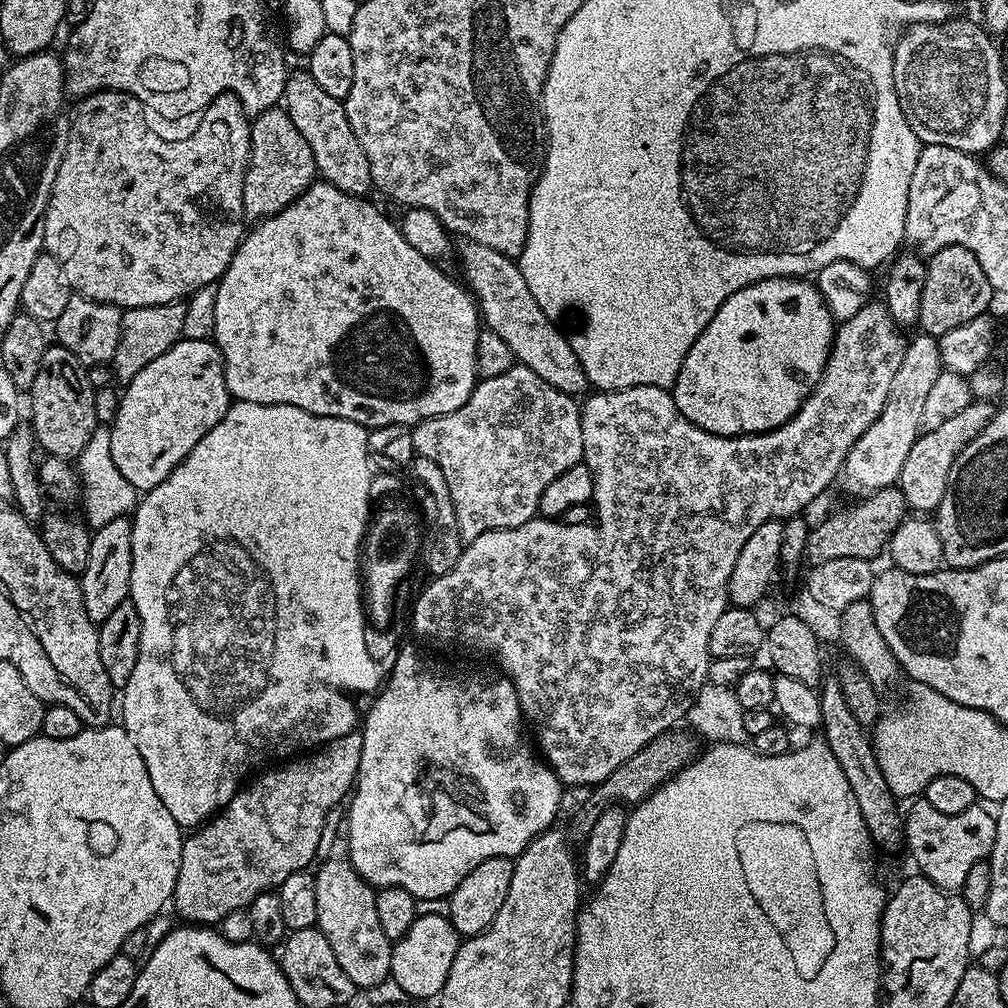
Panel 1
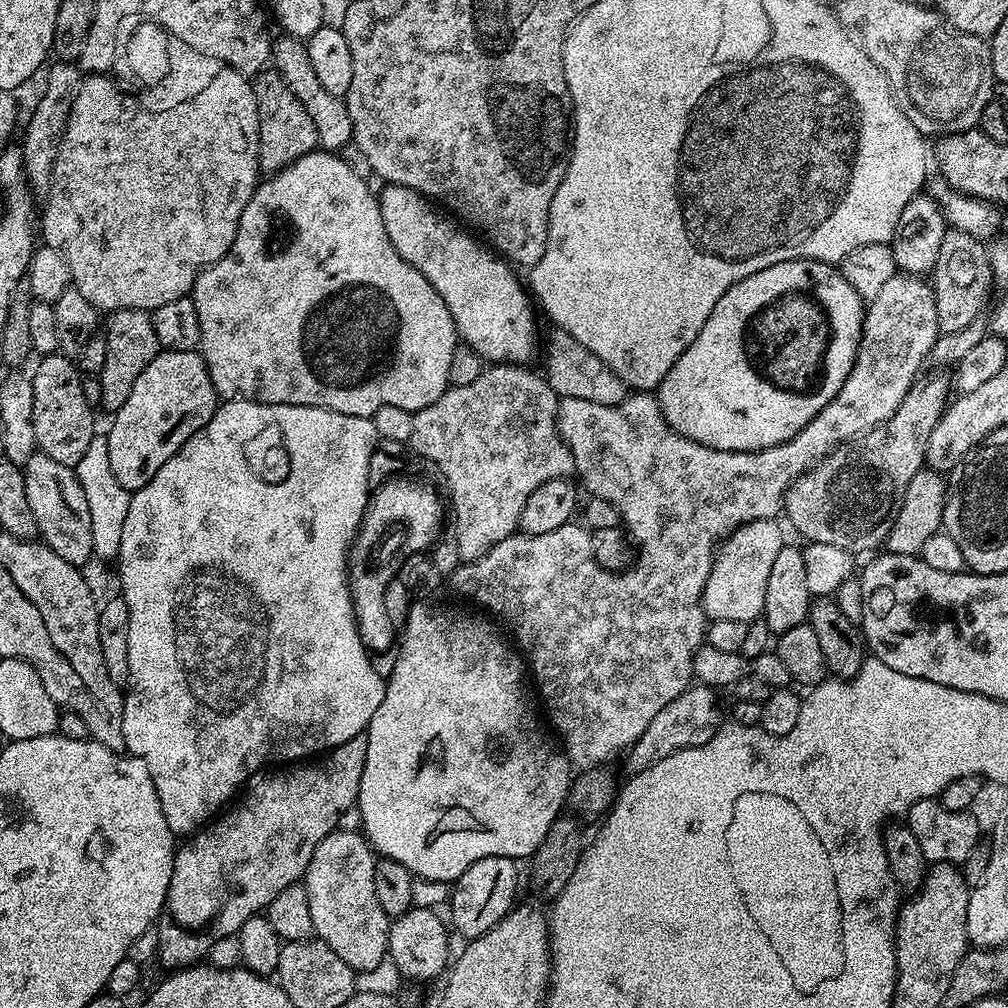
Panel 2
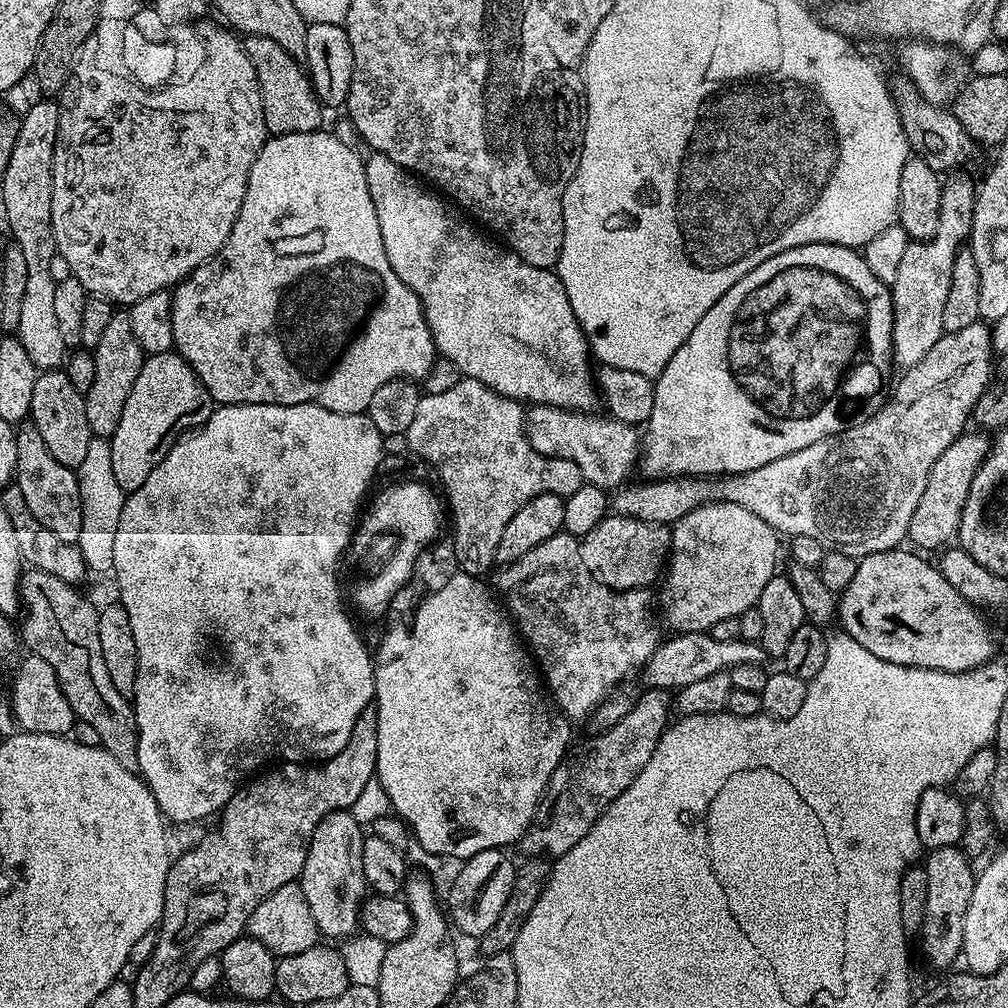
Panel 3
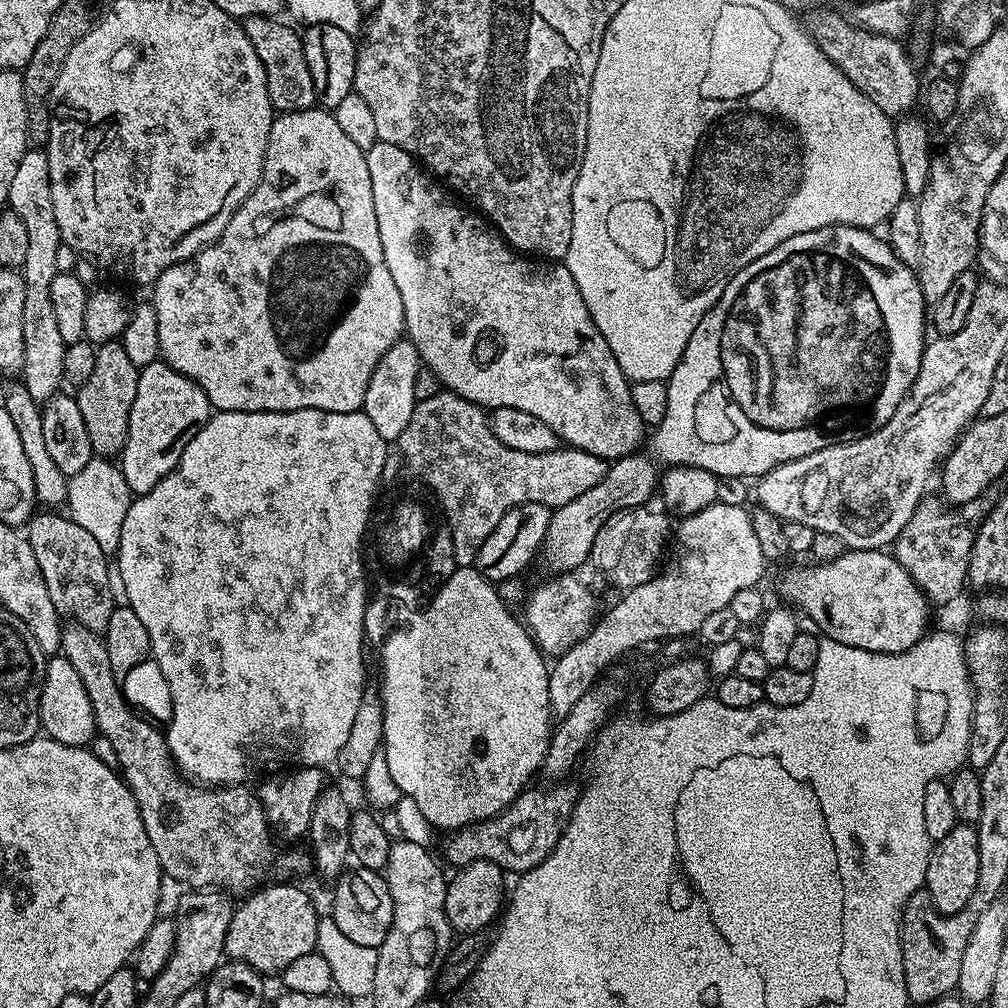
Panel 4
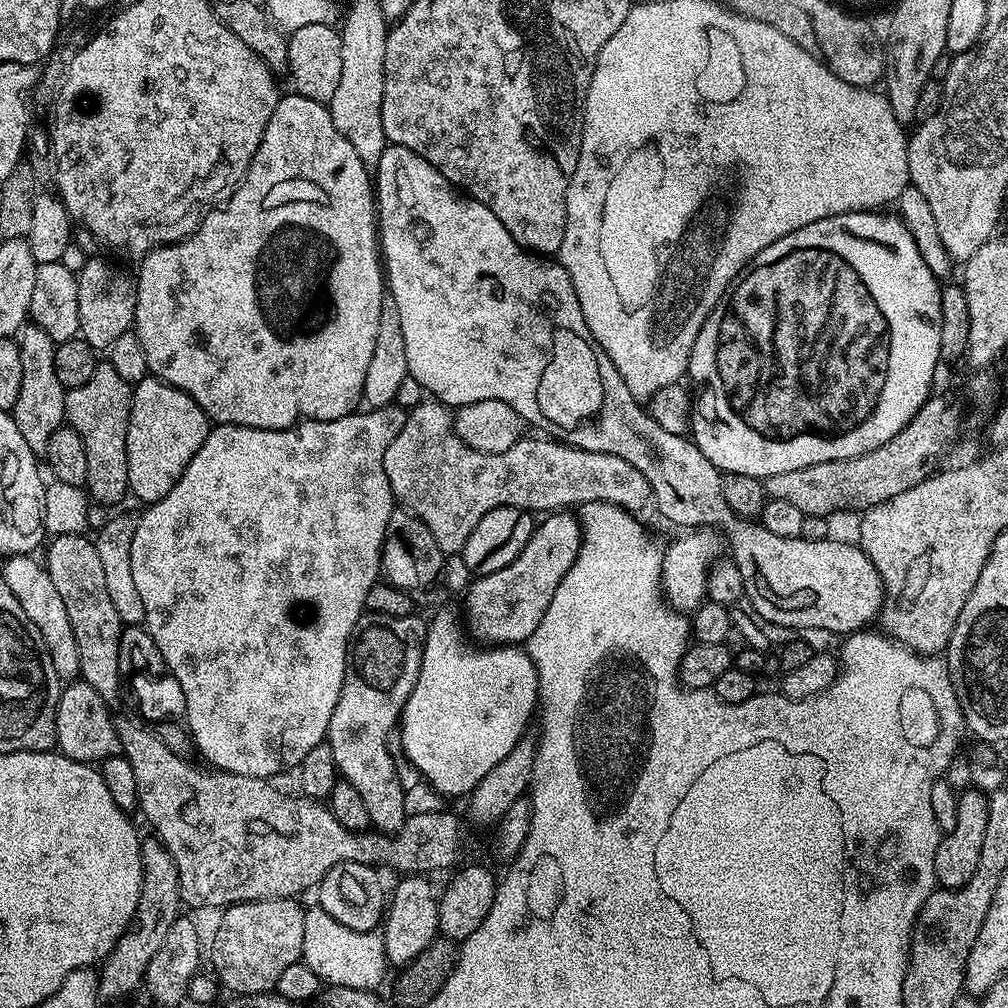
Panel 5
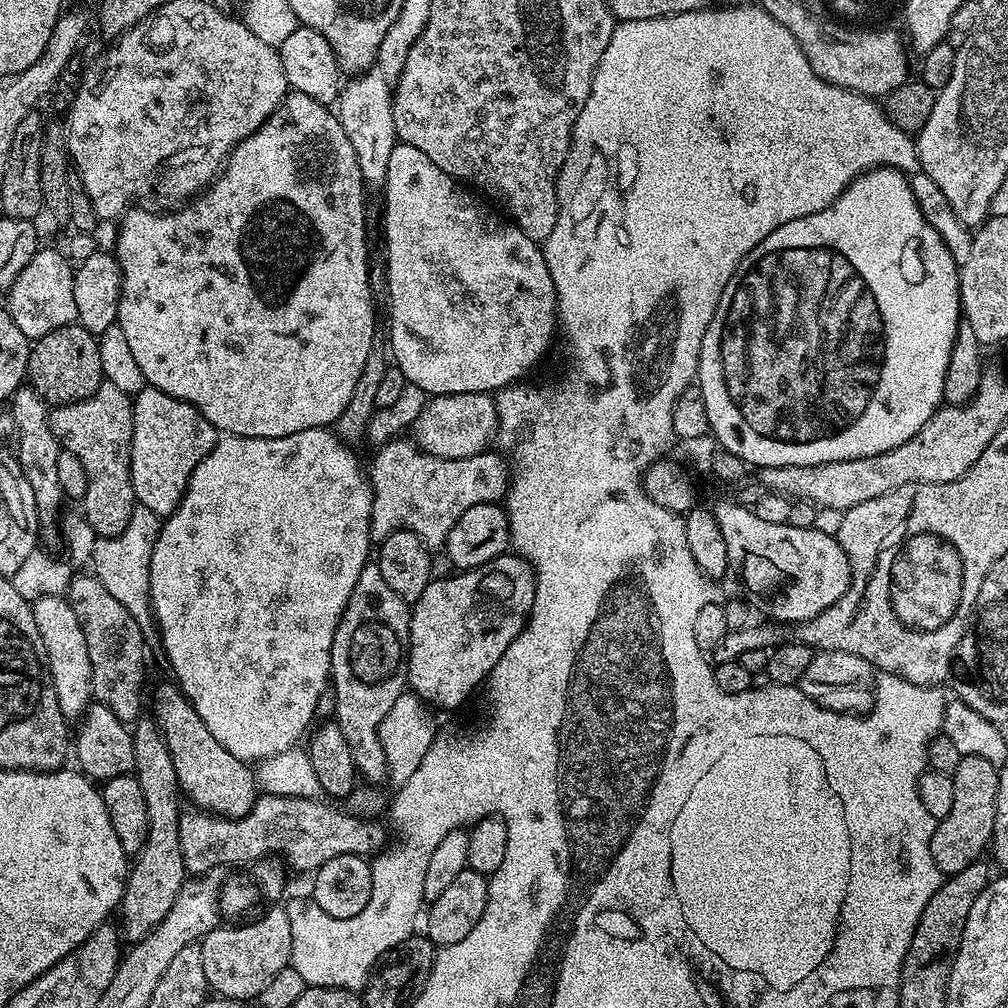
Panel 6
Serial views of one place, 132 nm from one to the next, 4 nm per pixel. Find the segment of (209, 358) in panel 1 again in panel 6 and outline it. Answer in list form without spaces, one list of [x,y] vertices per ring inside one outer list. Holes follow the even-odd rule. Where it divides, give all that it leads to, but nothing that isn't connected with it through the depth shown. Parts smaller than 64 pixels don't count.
[[[145,386],[135,396],[132,413],[132,485],[136,503],[167,518],[180,505],[198,462],[214,450],[218,433],[195,406],[151,386]]]

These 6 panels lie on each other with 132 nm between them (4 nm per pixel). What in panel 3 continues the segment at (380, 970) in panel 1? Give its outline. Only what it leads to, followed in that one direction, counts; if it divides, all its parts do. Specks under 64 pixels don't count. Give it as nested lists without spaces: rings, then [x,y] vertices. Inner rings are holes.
[[[341,810],[326,814],[308,839],[306,862],[300,865],[298,883],[302,894],[306,894],[310,914],[314,914],[321,937],[333,936],[336,939],[333,941],[340,942],[361,927],[361,905],[366,900],[362,874],[362,842],[365,835],[365,829],[351,813]]]

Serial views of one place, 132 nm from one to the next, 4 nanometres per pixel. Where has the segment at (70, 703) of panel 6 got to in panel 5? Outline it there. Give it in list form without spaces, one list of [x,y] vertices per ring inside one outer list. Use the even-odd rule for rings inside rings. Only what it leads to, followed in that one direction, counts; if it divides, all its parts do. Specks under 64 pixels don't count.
[[[35,555],[10,556],[3,561],[2,578],[6,586],[18,598],[18,606],[26,613],[26,618],[38,626],[38,634],[42,634],[42,642],[46,642],[50,662],[54,662],[54,670],[61,681],[71,682],[80,675],[80,659],[78,658],[78,642],[74,642],[74,630],[70,627],[70,618],[66,615],[66,606],[54,582],[50,582],[48,569]]]

